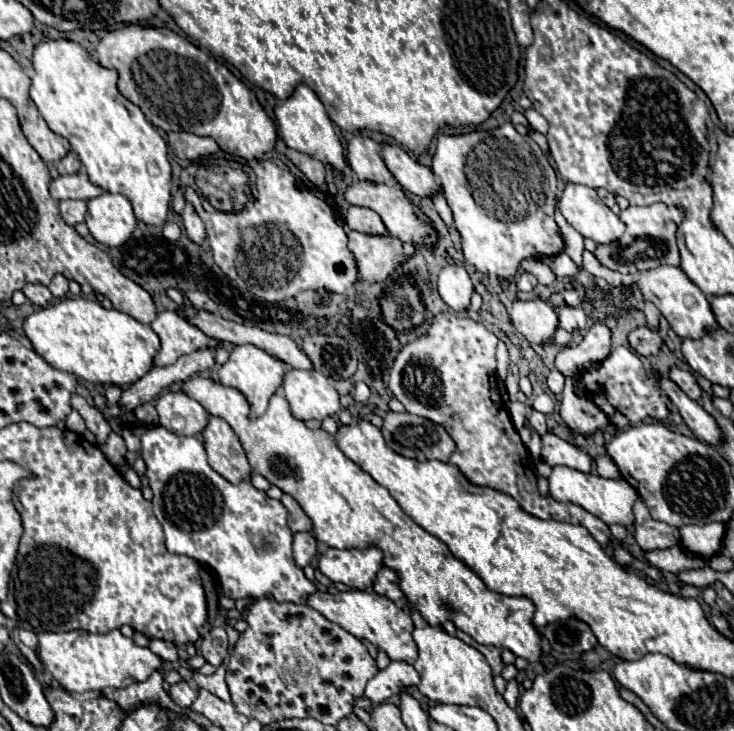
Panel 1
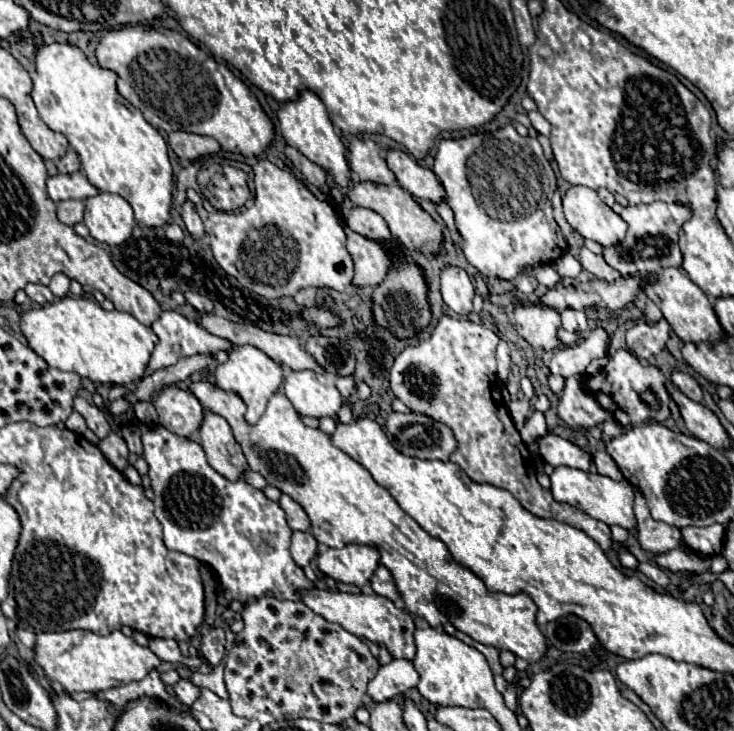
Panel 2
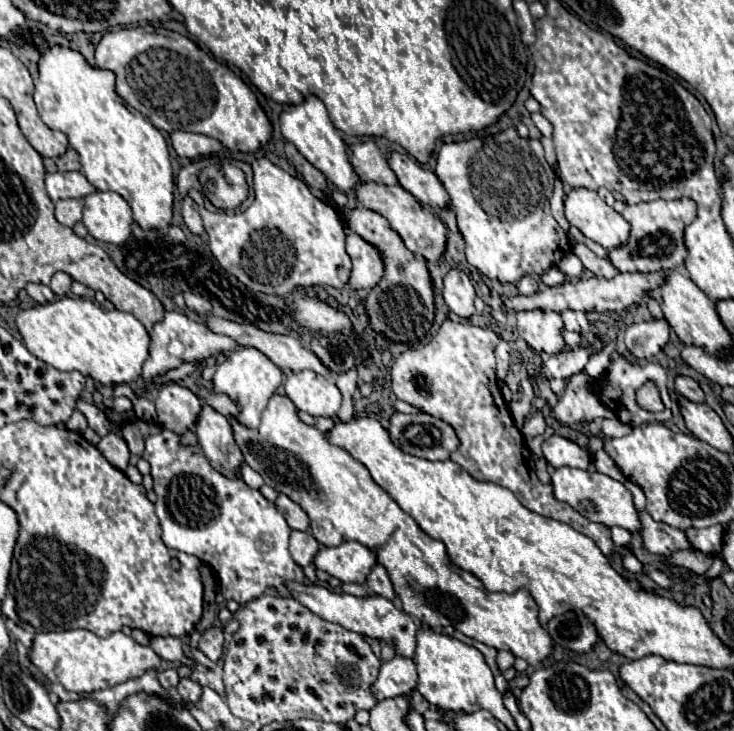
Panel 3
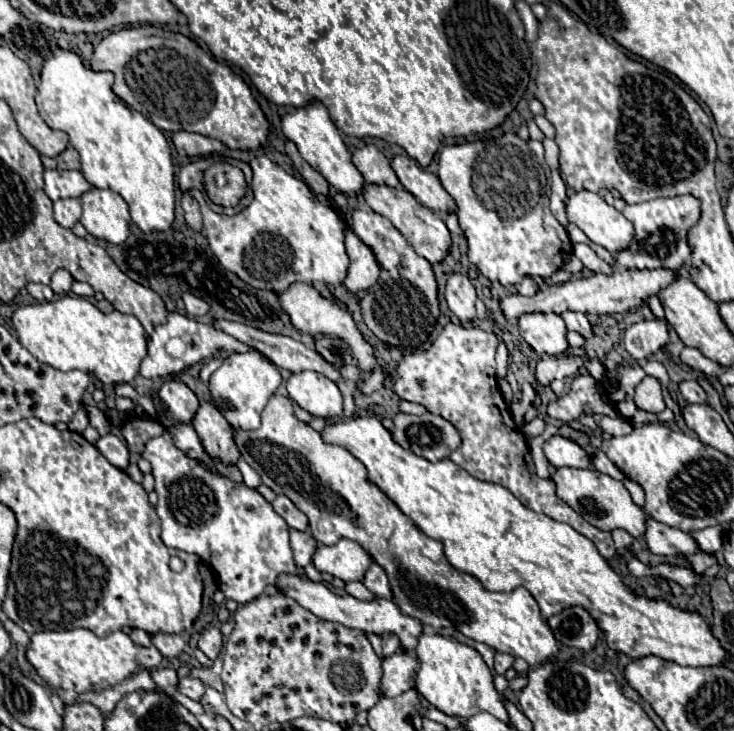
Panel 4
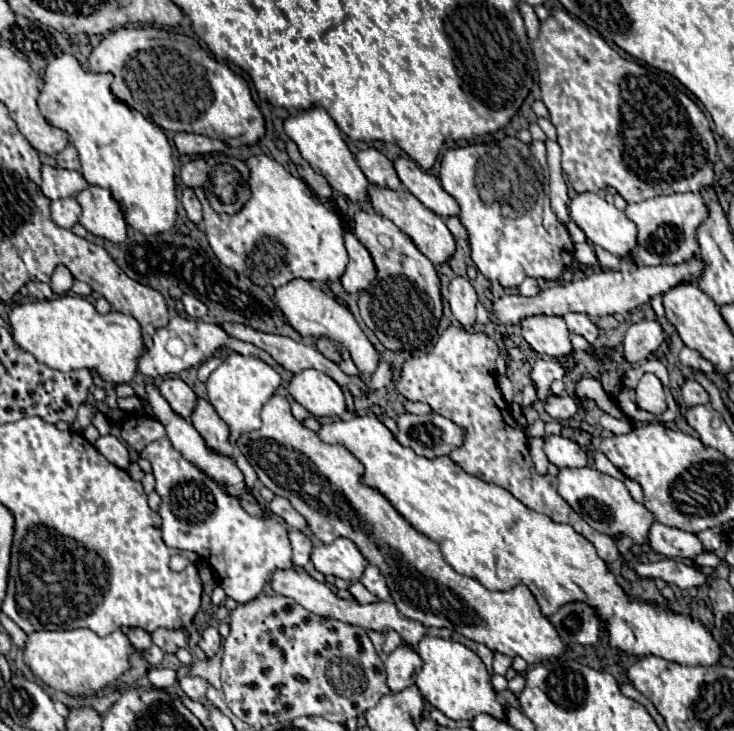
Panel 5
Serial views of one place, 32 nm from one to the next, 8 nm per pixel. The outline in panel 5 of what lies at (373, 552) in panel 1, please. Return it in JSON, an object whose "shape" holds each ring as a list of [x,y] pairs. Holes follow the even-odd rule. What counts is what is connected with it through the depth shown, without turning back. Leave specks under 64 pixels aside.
{"shape":[[[338,538],[332,544],[316,544],[312,564],[322,574],[332,574],[344,580],[358,580],[368,566],[362,552],[348,538]]]}

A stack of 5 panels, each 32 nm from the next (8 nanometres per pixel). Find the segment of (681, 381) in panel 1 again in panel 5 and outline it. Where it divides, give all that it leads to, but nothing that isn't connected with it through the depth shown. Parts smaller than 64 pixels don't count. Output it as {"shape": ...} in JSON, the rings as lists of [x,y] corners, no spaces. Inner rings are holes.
{"shape":[[[686,380],[682,384],[682,396],[684,396],[684,402],[688,406],[696,406],[696,404],[704,404],[706,406],[710,402],[706,390],[696,380]]]}

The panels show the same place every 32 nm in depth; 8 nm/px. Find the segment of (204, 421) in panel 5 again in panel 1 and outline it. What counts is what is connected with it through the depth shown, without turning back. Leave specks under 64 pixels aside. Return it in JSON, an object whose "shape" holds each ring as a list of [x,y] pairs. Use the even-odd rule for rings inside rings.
{"shape":[[[216,416],[208,418],[208,426],[202,432],[202,440],[208,454],[208,464],[232,484],[250,482],[252,466],[244,454],[244,448],[234,430]]]}

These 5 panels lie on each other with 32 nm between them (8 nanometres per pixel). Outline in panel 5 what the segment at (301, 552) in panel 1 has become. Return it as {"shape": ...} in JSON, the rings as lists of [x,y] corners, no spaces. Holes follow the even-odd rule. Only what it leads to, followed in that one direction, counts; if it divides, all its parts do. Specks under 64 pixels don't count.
{"shape":[[[290,528],[288,530],[288,538],[290,538],[290,546],[292,546],[292,562],[296,568],[304,568],[310,562],[310,554],[314,548],[314,542],[308,534]]]}

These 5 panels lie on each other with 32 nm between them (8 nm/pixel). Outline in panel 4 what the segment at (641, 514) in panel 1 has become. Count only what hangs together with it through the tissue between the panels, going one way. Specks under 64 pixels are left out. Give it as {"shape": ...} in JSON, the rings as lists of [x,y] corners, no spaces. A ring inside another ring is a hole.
{"shape":[[[624,480],[624,486],[628,488],[628,492],[632,494],[632,500],[638,504],[638,506],[644,506],[644,490],[636,484],[636,482],[632,482],[632,480]],[[646,518],[646,532],[644,532],[648,550],[652,554],[662,556],[678,556],[678,554],[694,554],[698,550],[696,542],[688,532],[682,532],[678,528],[670,528],[666,524],[660,524],[652,518]]]}

